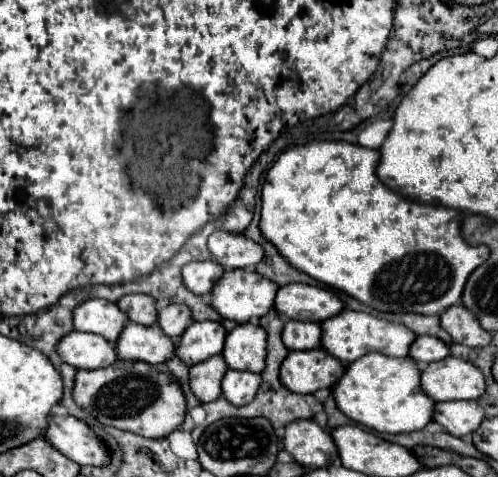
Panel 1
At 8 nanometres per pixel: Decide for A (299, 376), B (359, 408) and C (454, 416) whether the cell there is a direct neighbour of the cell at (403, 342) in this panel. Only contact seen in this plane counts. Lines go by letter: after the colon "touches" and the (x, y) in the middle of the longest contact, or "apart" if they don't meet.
A: touches (332, 355)
B: touches (378, 354)
C: apart

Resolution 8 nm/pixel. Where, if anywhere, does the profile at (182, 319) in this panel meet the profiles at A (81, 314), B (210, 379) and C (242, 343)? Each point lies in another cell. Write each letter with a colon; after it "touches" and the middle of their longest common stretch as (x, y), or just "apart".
A: apart
B: apart
C: apart

